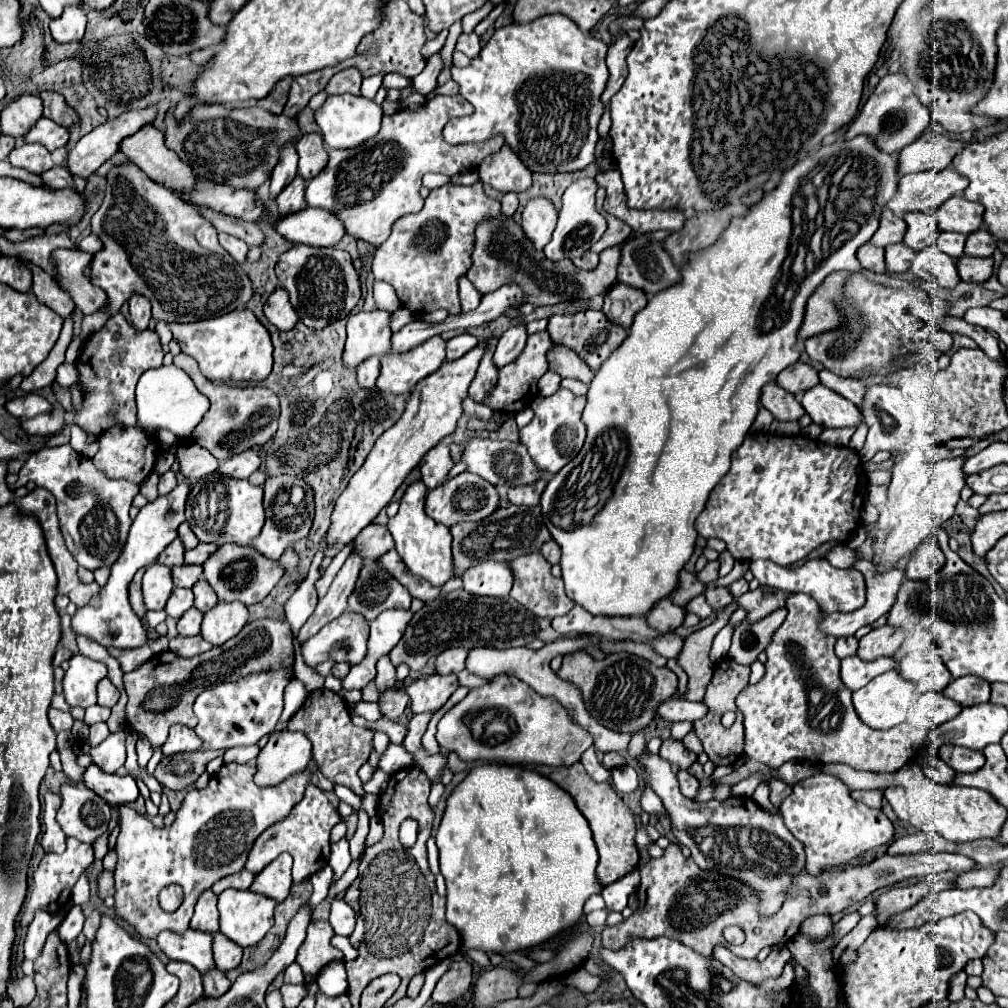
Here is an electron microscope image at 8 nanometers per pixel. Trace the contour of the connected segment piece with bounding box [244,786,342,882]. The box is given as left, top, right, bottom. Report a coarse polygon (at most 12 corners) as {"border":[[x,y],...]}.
{"border":[[308,786],[290,814],[254,842],[246,870],[294,858],[302,882],[328,864],[330,830],[342,820]]}

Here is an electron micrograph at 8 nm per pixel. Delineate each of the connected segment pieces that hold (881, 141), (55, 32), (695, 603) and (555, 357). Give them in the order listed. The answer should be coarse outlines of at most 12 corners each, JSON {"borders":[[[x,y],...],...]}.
{"borders":[[[888,74],[846,138],[900,152],[932,122],[912,82]],[[68,6],[50,22],[60,44],[78,42],[86,28],[86,10]],[[700,594],[692,598],[684,610],[698,618],[710,616],[714,610]],[[566,346],[548,354],[550,370],[560,378],[588,384],[594,372]]]}

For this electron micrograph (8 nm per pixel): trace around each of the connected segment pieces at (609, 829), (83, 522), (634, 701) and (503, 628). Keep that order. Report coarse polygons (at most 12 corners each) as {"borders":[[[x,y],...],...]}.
{"borders":[[[516,764],[566,790],[586,816],[606,886],[636,870],[634,814],[574,766]],[[70,444],[18,472],[58,504],[68,550],[88,570],[118,560],[136,484],[98,474]],[[626,652],[566,654],[556,674],[592,718],[628,734],[678,692],[678,676]],[[454,590],[414,614],[394,666],[560,638],[514,598]]]}

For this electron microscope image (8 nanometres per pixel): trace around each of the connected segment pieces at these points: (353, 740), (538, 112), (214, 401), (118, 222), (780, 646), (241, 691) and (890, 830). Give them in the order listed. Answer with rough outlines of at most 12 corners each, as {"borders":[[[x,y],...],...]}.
{"borders":[[[326,688],[290,718],[334,784],[364,794],[358,770],[372,730],[356,728],[348,704]],[[566,16],[498,28],[452,80],[452,146],[596,162],[608,46]],[[174,356],[210,400],[192,440],[220,462],[266,444],[278,402],[266,388],[216,386]],[[112,166],[90,282],[108,296],[82,344],[134,294],[162,322],[244,308],[254,288],[196,208]],[[786,598],[762,680],[736,698],[744,754],[896,772],[960,714],[914,684],[908,724],[866,726],[836,638]],[[262,672],[194,702],[204,748],[272,734],[290,682]],[[830,774],[794,784],[780,806],[806,872],[888,844],[882,810]]]}

